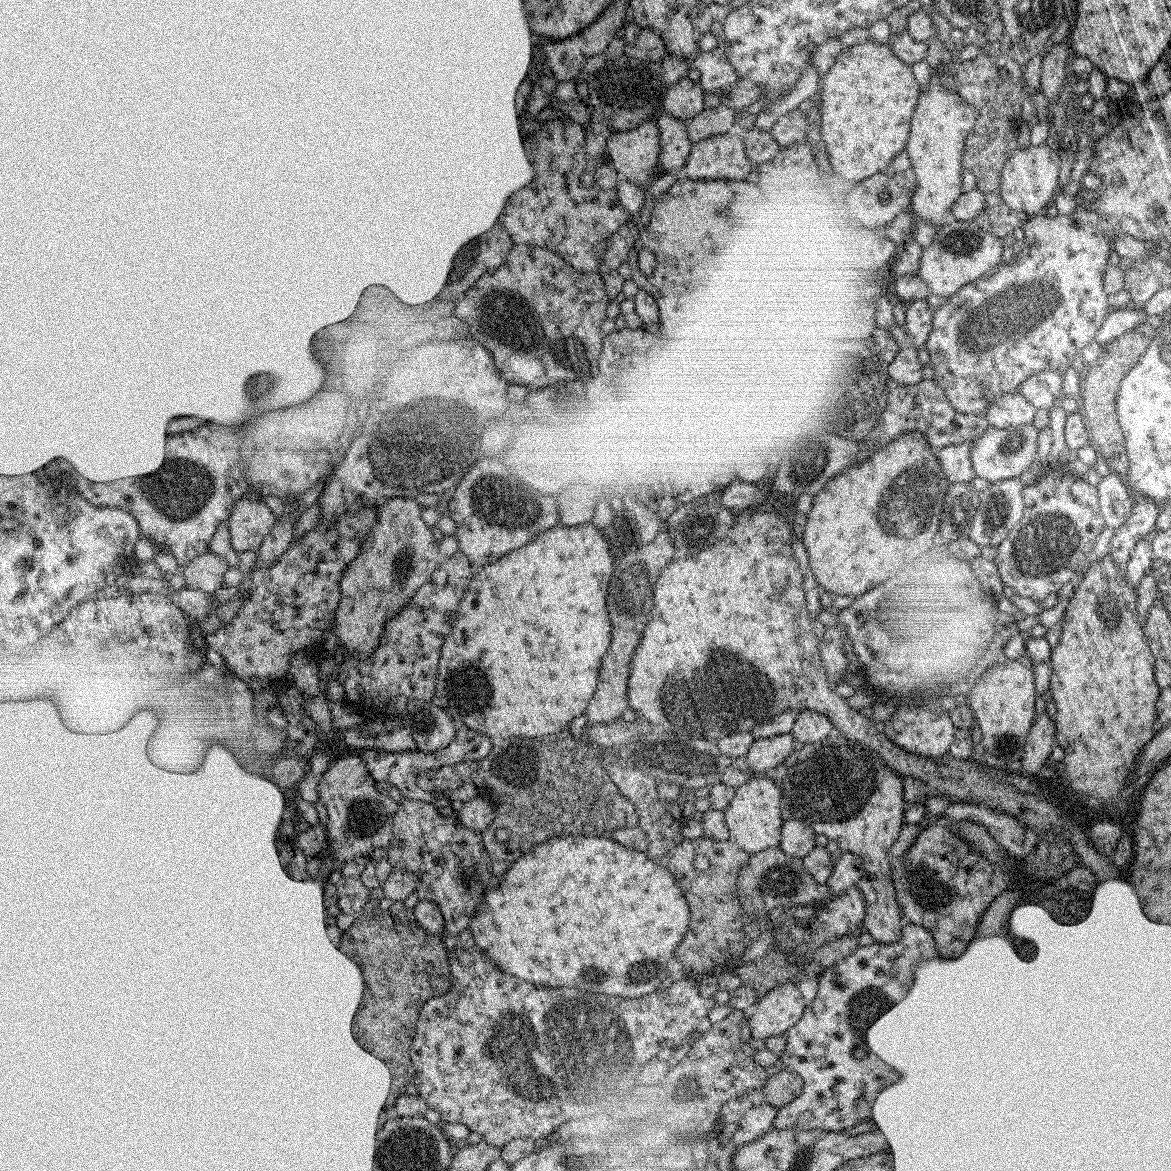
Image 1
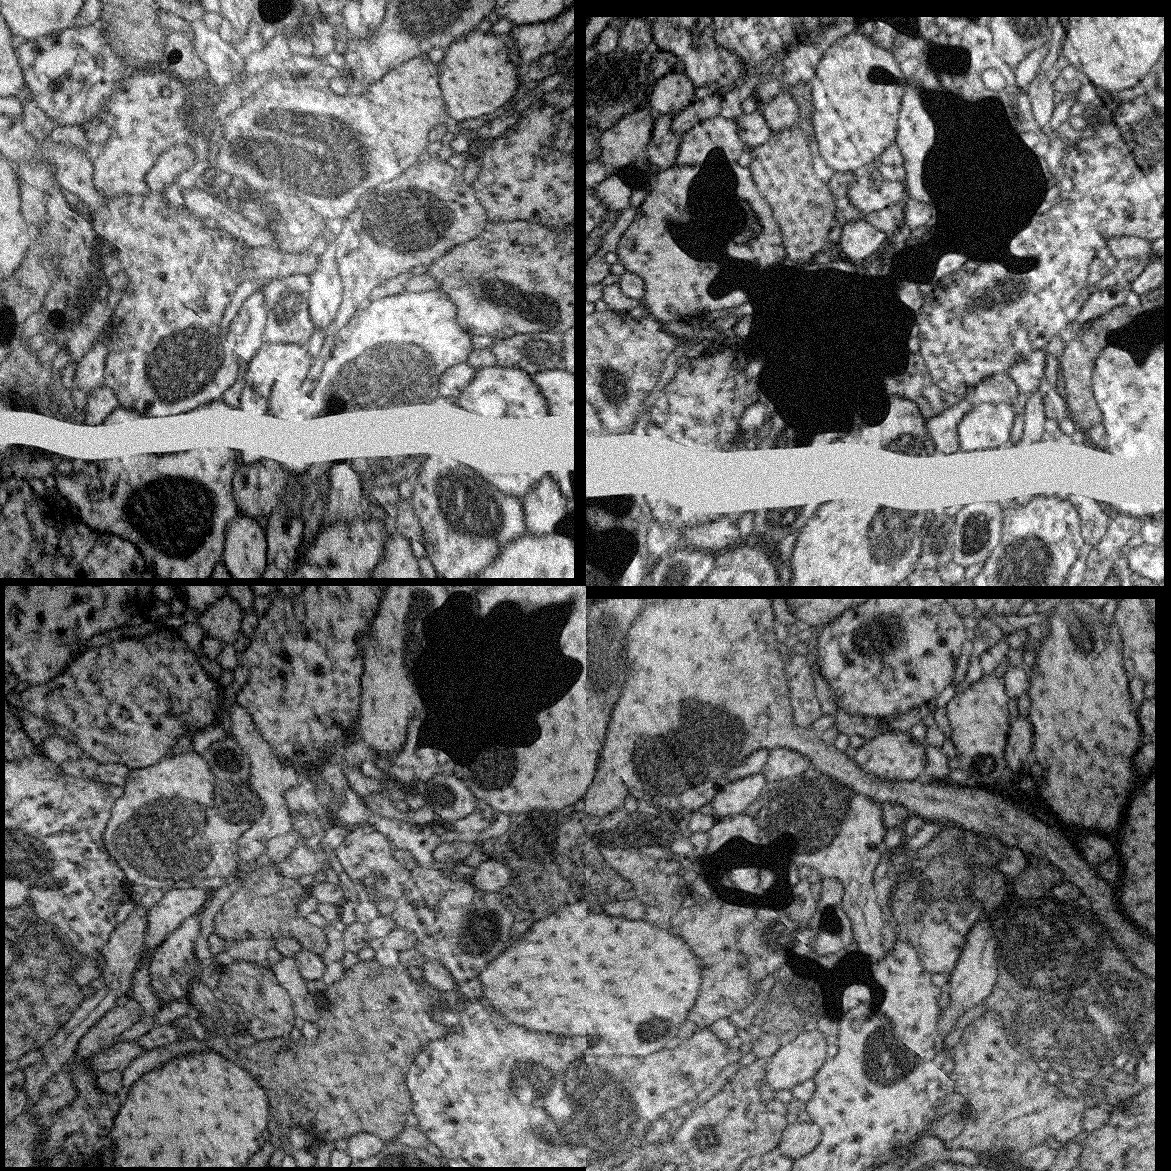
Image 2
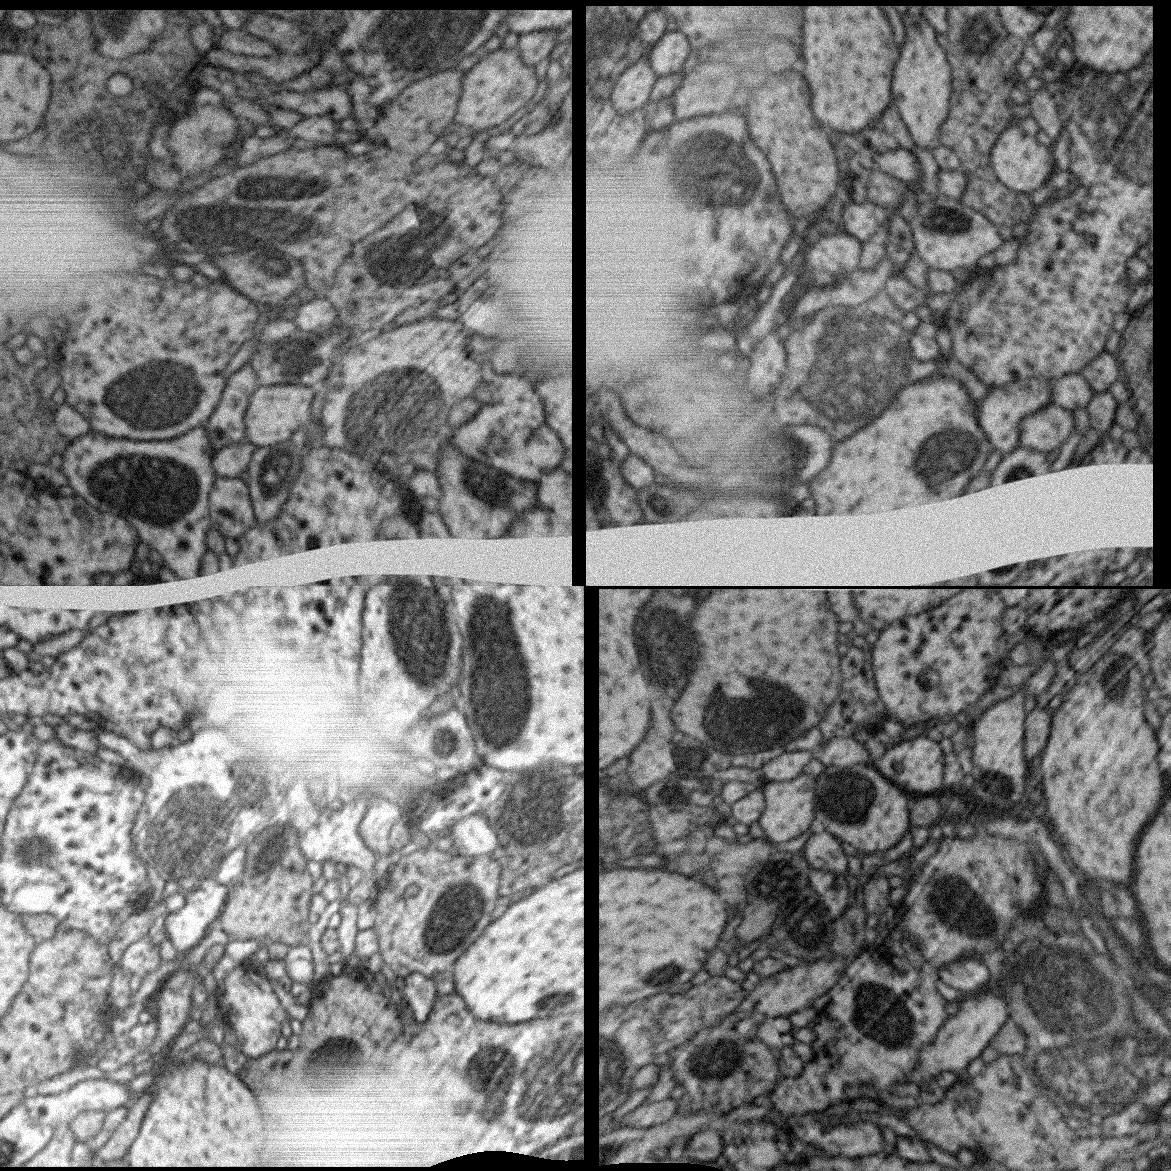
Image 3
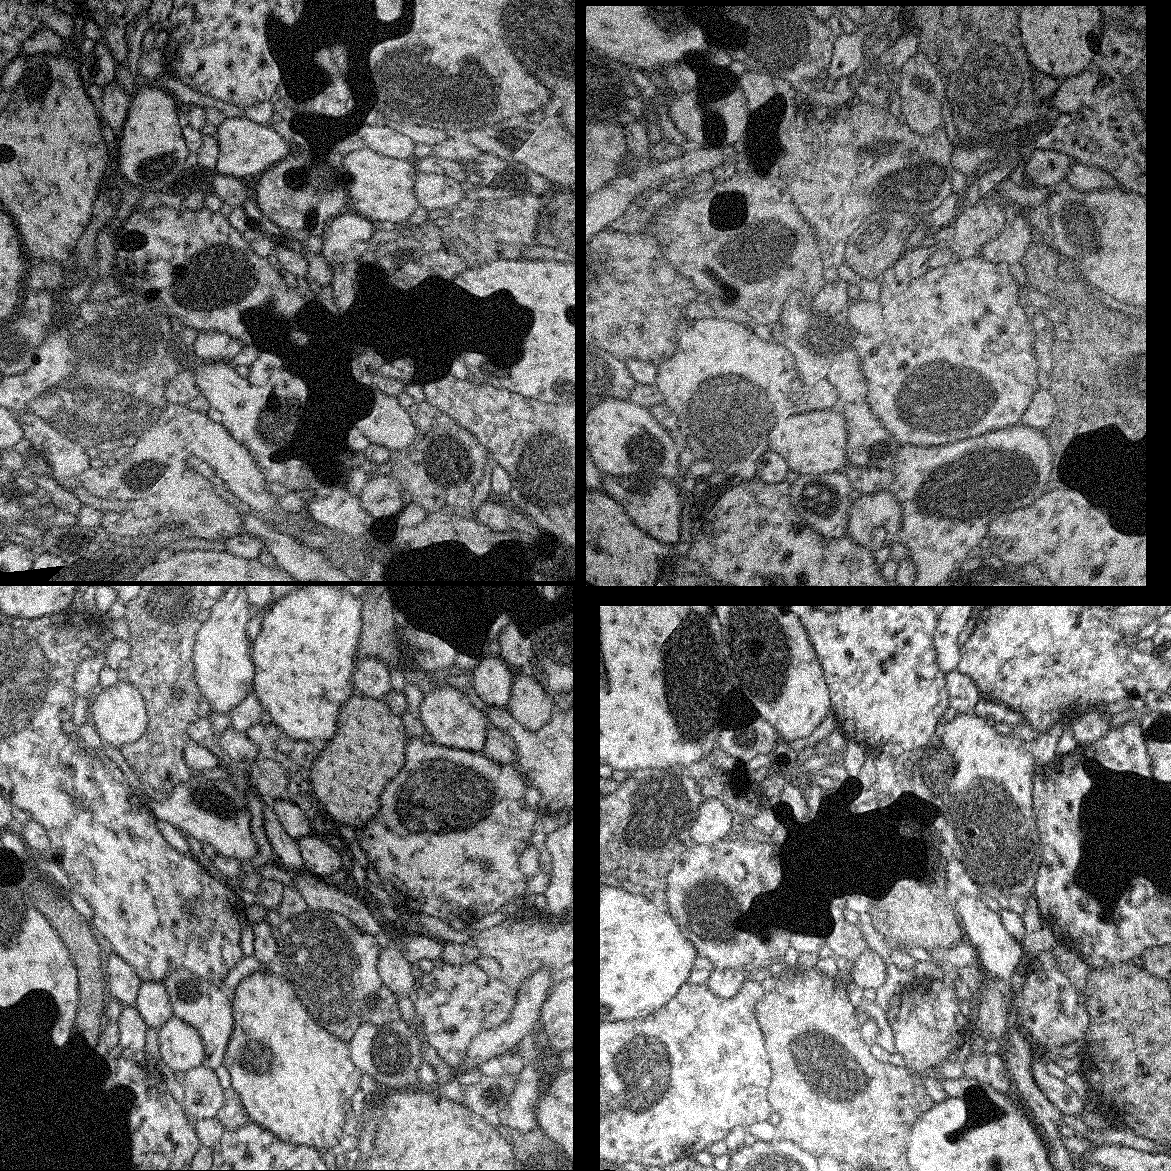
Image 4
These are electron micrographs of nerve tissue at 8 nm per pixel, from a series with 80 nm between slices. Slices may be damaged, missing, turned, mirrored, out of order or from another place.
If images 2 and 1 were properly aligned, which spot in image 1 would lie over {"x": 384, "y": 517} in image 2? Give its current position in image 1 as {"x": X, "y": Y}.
{"x": 398, "y": 491}

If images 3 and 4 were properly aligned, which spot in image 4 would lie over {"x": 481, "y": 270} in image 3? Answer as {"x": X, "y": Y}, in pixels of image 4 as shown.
{"x": 674, "y": 296}

